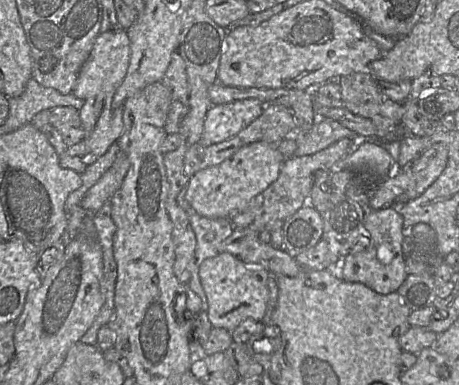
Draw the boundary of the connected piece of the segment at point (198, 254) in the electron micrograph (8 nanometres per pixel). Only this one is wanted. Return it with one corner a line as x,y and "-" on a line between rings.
187,186
177,196
177,202
188,214
188,219
196,236
196,248
194,255
188,263
187,270
190,273
189,288
201,299
201,314
207,311
207,299
199,279
199,267
202,262
216,257
219,245
233,232
234,226
228,218
208,218
199,215
187,202

